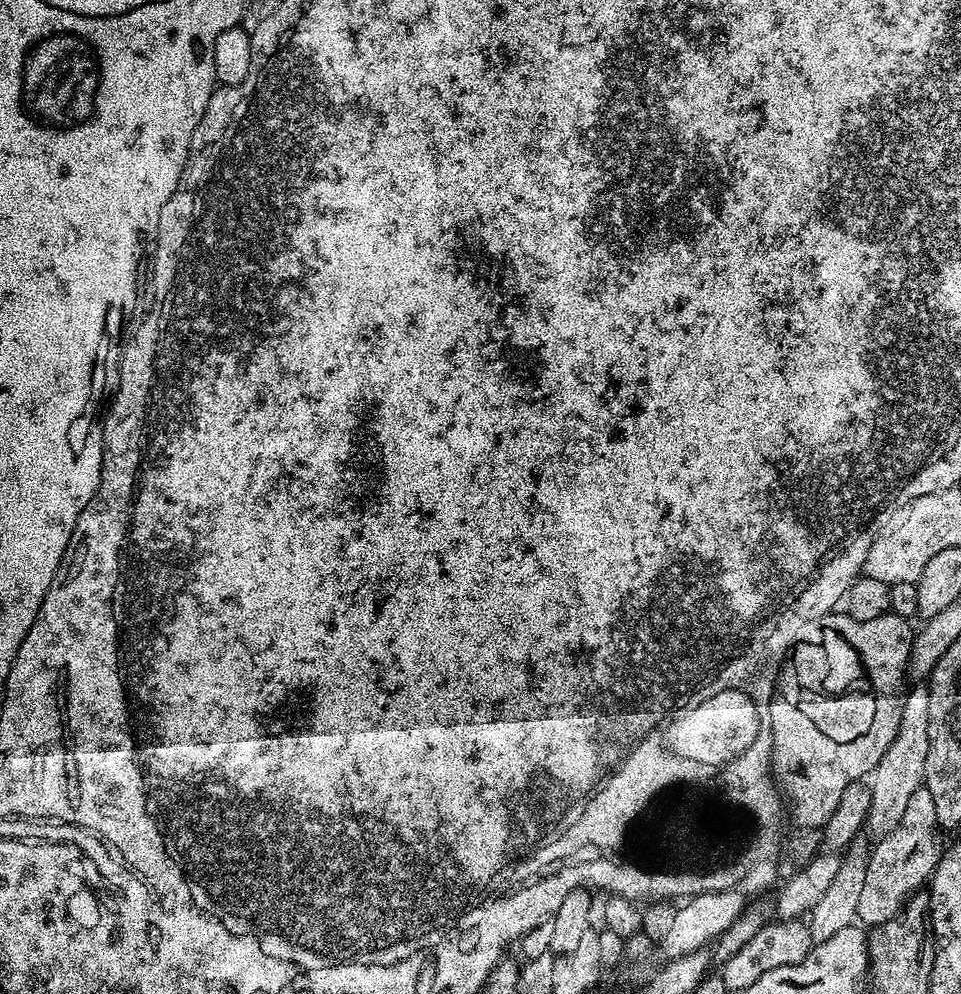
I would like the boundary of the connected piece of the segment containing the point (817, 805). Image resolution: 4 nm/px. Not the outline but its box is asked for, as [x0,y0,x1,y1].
[766,680,906,829]

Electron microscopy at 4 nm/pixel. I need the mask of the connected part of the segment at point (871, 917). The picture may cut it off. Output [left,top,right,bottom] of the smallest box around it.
[856,787,942,926]

